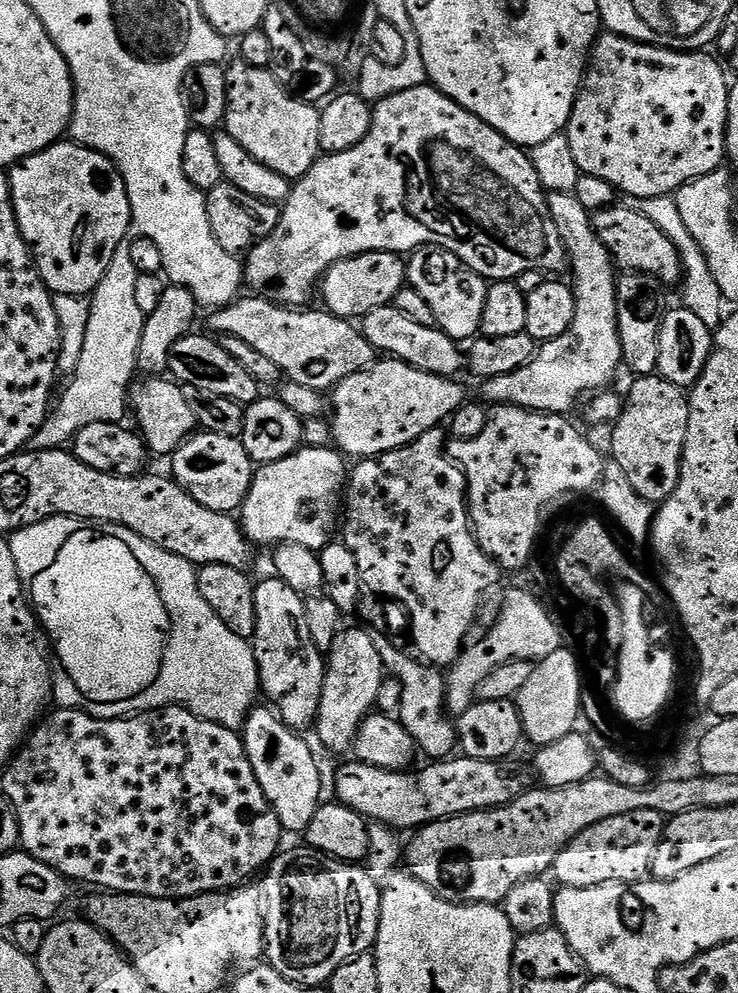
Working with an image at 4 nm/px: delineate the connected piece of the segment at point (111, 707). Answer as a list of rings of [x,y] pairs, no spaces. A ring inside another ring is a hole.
[[[52,516],[49,520],[19,528],[11,533],[10,543],[16,569],[21,581],[26,582],[26,592],[30,597],[30,604],[39,627],[43,631],[44,628],[48,631],[48,636],[56,647],[56,660],[64,671],[60,673],[57,671],[52,677],[52,696],[60,708],[74,708],[101,718],[127,718],[141,712],[179,706],[189,708],[196,716],[221,724],[223,728],[243,729],[244,721],[257,703],[256,692],[258,696],[261,691],[260,668],[256,664],[256,655],[252,652],[251,643],[238,638],[238,634],[234,634],[234,630],[230,630],[226,622],[222,622],[222,618],[218,618],[218,614],[210,610],[210,602],[202,598],[196,585],[197,565],[190,563],[186,558],[170,554],[165,548],[146,542],[146,538],[117,524],[75,520],[72,516]]]

